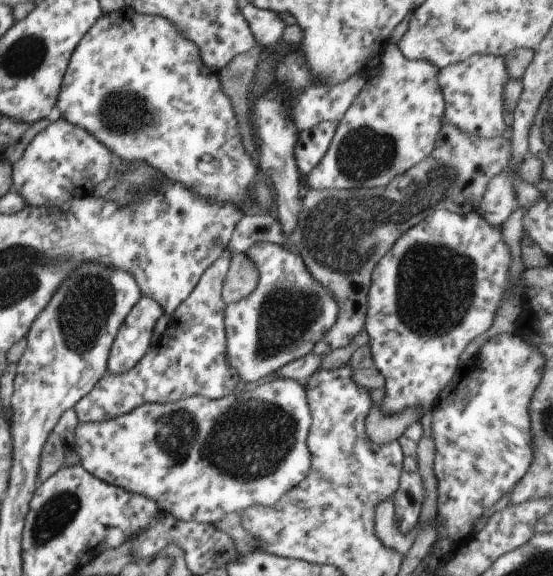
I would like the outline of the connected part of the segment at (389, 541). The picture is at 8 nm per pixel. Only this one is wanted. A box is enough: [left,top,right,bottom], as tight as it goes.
[373,498,416,556]

